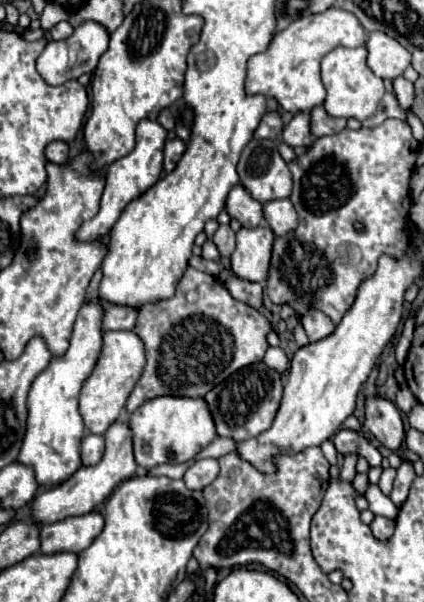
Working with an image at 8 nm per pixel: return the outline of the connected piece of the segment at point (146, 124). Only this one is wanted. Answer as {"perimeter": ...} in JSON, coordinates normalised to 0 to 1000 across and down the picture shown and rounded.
{"perimeter":[[[337,198],[323,208],[318,224],[323,224],[323,238],[318,238],[314,251],[252,277],[248,317],[243,317],[243,327],[238,327],[233,354],[186,377],[182,400],[233,400],[233,397],[243,397],[262,384],[262,377],[276,370],[290,347],[309,334],[328,331],[347,314],[356,314],[380,297],[380,287],[384,287],[384,241],[389,241],[394,218],[370,201]]]}

